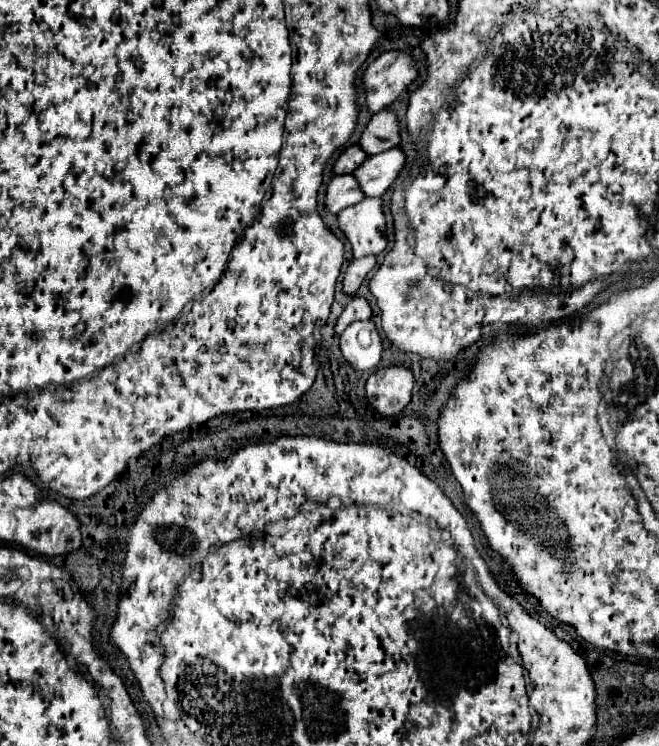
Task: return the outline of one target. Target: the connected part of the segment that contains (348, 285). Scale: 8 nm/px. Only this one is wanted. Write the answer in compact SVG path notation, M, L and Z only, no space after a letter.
M367 255L361 259L353 259L345 271L345 279L343 279L343 291L347 295L355 295L359 285L363 283L363 279L367 277L367 273L375 267L375 255Z

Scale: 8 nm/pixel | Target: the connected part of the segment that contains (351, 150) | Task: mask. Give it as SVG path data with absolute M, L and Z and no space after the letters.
M351 145L351 147L347 147L347 149L339 155L339 159L335 161L333 173L335 173L335 175L353 173L367 157L369 157L369 155L367 155L359 145Z

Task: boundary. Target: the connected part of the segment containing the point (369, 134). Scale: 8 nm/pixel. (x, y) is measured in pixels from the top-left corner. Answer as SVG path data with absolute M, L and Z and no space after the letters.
M381 111L381 113L375 113L369 121L369 125L365 127L363 135L361 135L361 141L359 145L369 153L369 155L377 155L381 151L387 151L387 149L393 149L401 143L401 127L399 127L399 121L397 121L397 115L395 111Z

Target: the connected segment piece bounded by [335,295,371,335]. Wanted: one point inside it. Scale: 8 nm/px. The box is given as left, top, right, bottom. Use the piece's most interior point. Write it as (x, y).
(358, 308)

